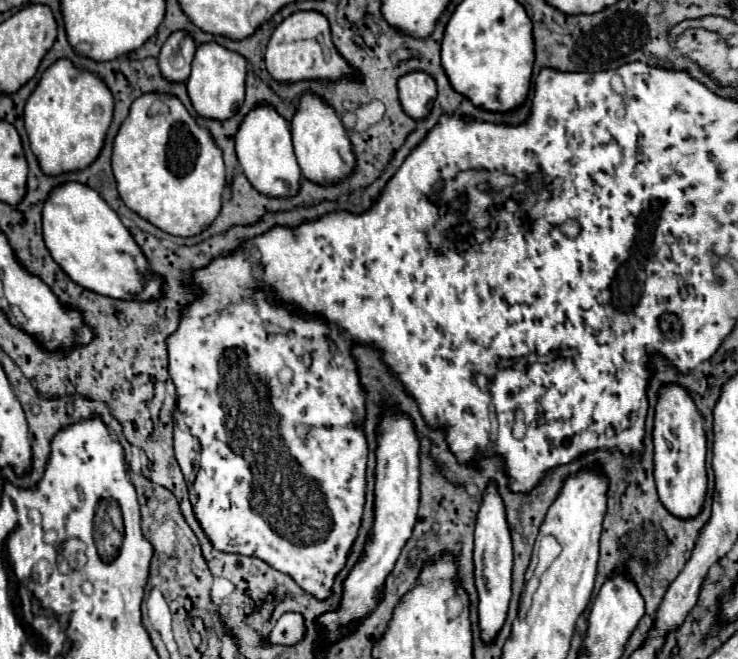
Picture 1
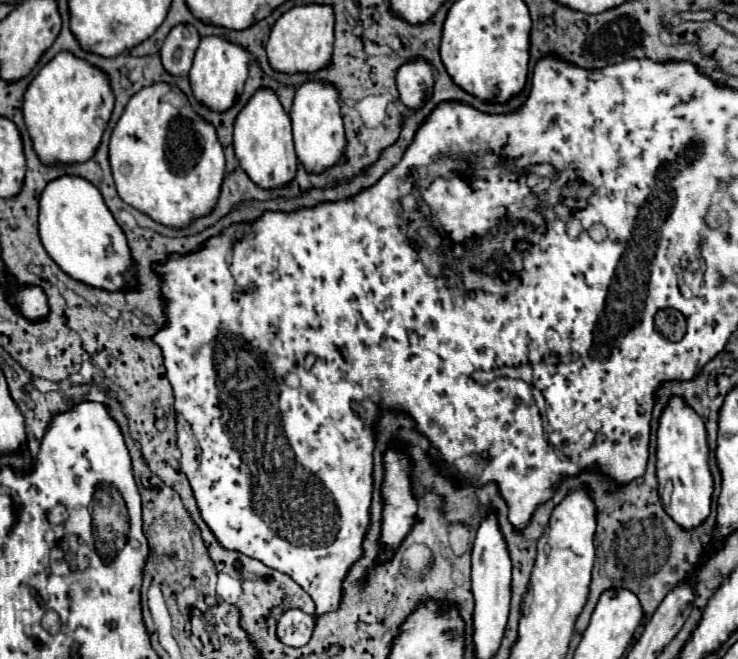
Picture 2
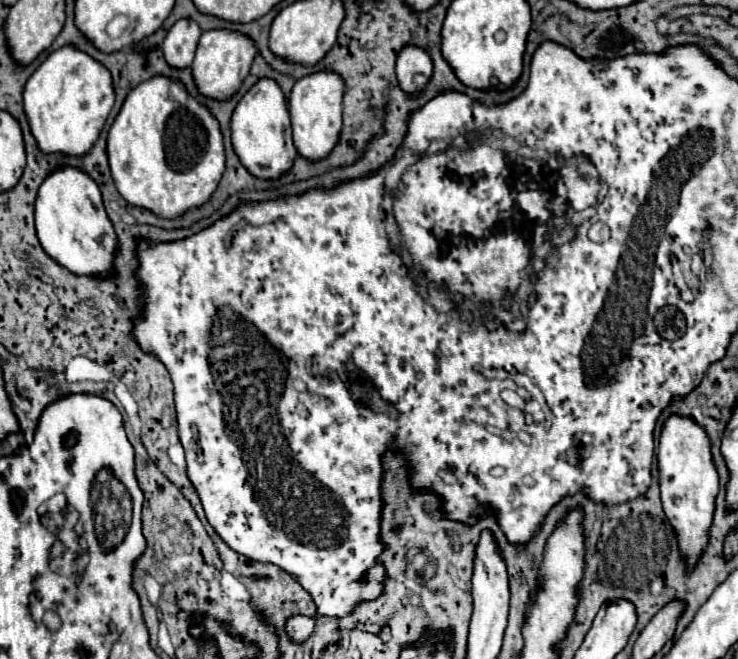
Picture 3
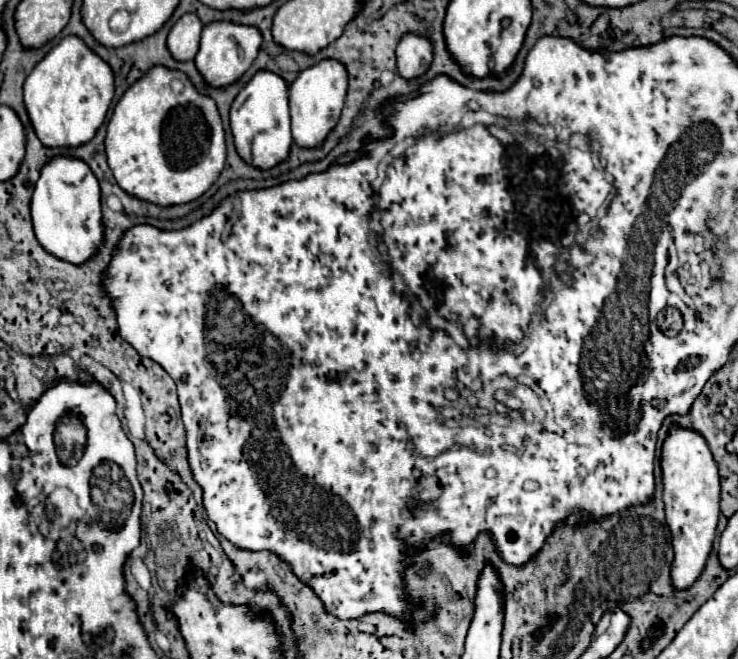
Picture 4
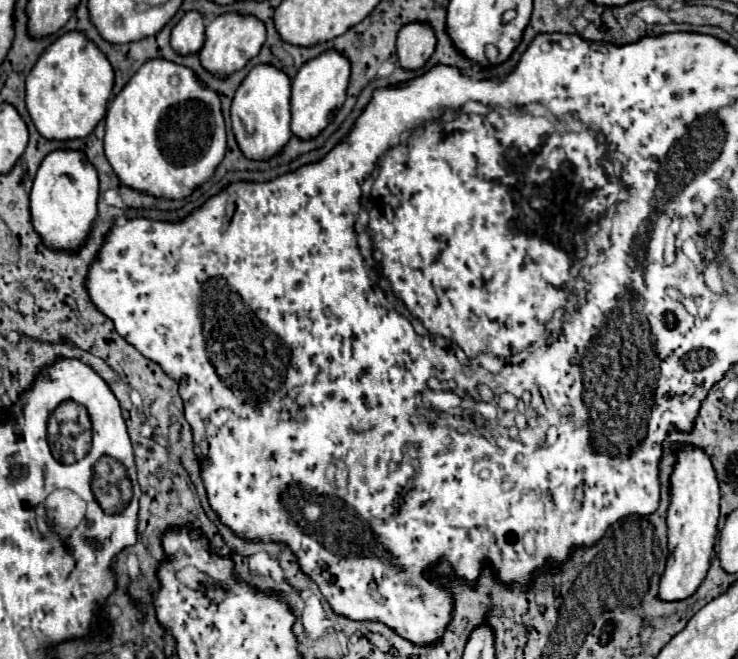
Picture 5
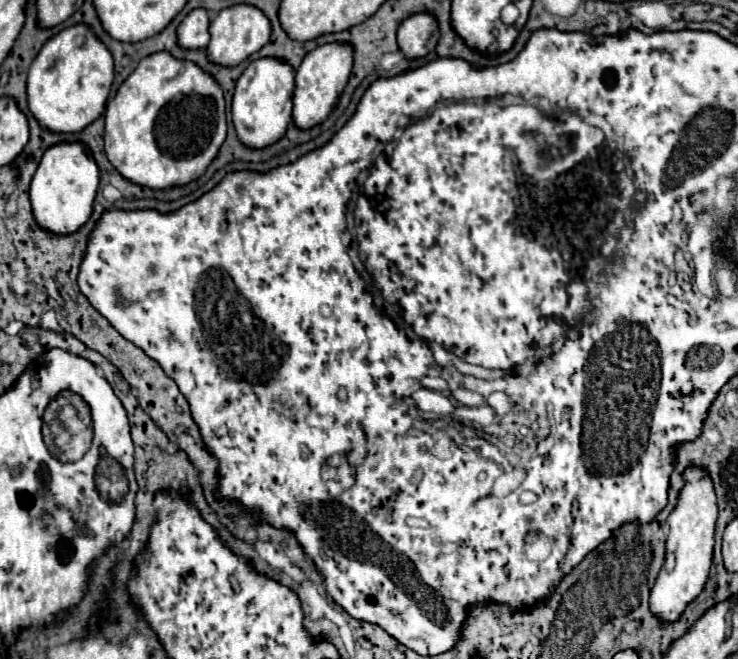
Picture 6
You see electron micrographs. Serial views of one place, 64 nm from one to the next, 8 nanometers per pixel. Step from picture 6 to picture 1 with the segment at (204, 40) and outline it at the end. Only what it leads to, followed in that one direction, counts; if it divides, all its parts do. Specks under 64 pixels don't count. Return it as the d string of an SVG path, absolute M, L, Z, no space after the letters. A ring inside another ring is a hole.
M172 34L160 50L160 72L168 82L186 82L190 76L196 44L188 34Z

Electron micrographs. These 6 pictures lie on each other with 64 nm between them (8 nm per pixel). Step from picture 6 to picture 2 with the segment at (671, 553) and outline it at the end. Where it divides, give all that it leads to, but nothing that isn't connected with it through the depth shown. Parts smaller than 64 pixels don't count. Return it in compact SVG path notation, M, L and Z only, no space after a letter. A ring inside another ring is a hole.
M672 396L658 418L656 478L666 514L682 528L696 528L710 514L712 474L708 468L708 442L702 418L678 396Z

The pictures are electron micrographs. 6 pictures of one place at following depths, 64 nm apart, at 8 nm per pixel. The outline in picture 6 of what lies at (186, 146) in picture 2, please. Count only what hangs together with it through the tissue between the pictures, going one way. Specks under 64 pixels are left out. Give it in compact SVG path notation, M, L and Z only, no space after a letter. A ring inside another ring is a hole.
M152 54L152 58L144 58L108 102L104 118L104 148L110 164L132 184L152 190L170 190L198 180L226 140L226 112L220 86L216 86L216 80L210 74L204 74L196 64L176 60L172 54Z

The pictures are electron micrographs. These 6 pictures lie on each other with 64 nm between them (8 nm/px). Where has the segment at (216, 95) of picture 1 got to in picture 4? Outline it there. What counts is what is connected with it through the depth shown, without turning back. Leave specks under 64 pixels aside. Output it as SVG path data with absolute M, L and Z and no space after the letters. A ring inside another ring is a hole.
M212 22L212 26L204 26L200 38L200 50L194 58L194 64L204 78L208 88L226 88L242 78L242 74L250 68L258 50L262 46L262 38L258 30L252 26L238 26L232 22Z

